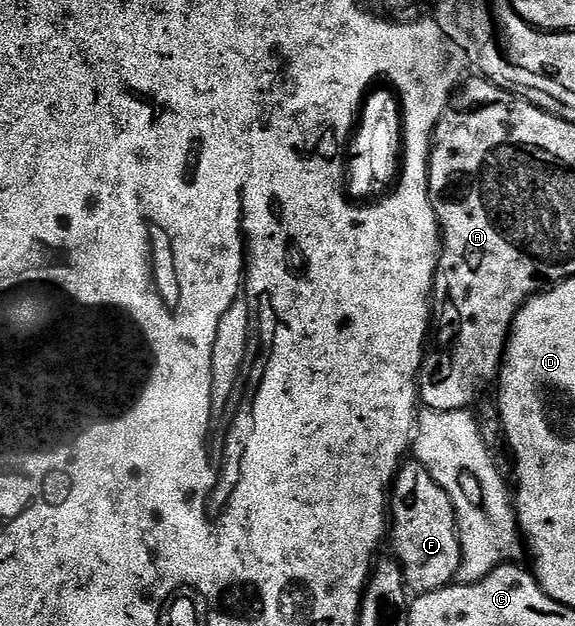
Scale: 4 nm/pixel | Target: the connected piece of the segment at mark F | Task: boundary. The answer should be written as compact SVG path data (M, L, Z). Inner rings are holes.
M406 460L398 467L397 474L394 475L393 483L390 487L388 495L388 546L392 551L393 557L396 559L399 566L402 567L402 575L406 581L407 591L413 592L415 595L427 594L428 592L434 592L440 588L451 585L458 577L458 569L462 563L462 545L458 539L458 517L456 512L452 508L452 500L448 496L448 492L444 492L444 488L440 488L440 484L436 484L436 480L432 480L432 476L427 472L424 467L416 460Z

